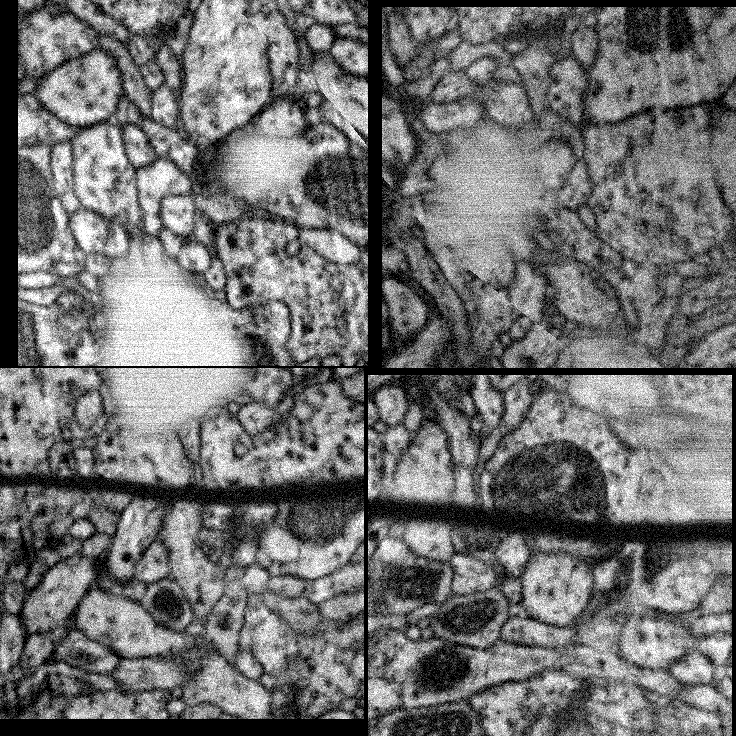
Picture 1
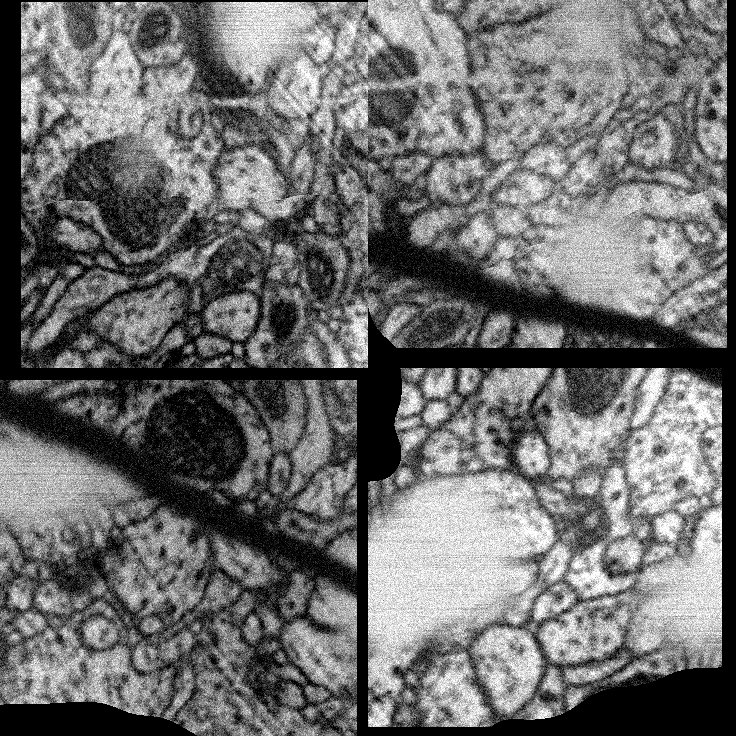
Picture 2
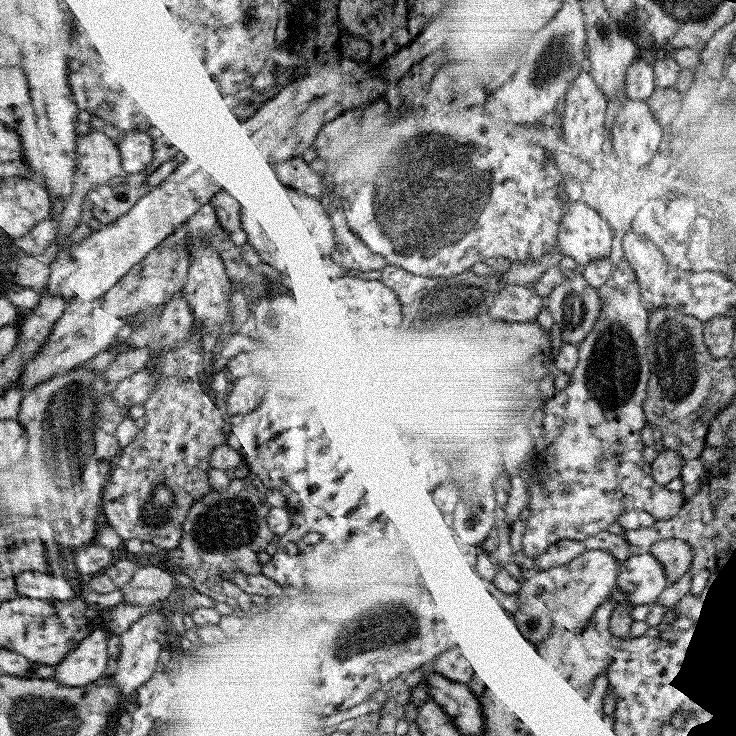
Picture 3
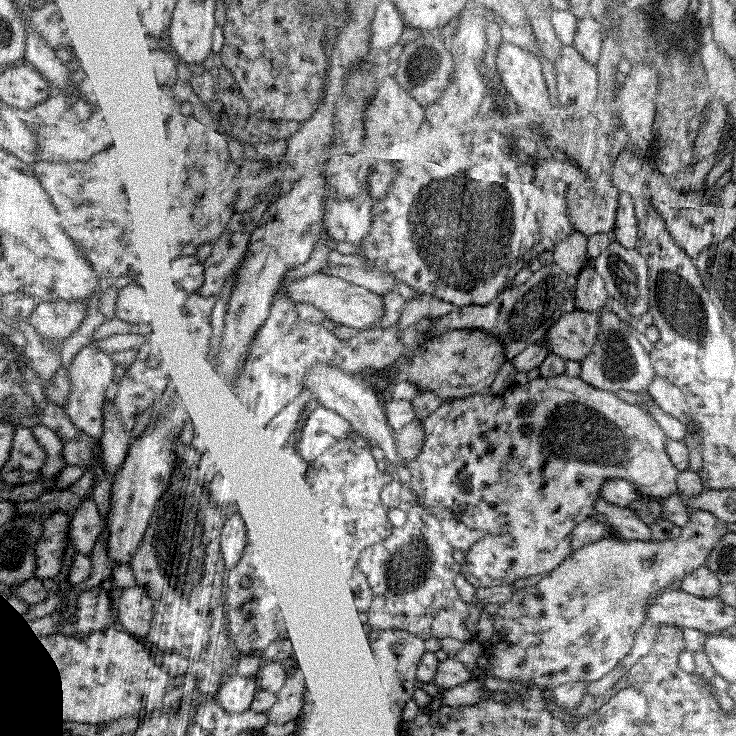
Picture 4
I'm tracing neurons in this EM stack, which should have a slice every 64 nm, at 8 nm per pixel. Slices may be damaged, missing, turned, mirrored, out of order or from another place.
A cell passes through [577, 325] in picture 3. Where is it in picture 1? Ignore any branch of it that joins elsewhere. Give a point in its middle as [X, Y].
[475, 621]

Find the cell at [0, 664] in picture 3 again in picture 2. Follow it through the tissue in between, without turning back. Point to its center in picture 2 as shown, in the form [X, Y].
[592, 672]

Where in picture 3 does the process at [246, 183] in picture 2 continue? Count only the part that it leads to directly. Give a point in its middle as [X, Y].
[583, 236]

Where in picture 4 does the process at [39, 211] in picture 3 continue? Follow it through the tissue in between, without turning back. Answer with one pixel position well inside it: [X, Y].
[92, 376]

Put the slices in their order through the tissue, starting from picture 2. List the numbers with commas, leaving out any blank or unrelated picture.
2, 1, 4, 3

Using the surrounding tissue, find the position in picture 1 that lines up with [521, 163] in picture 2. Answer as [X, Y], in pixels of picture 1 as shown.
[578, 157]

